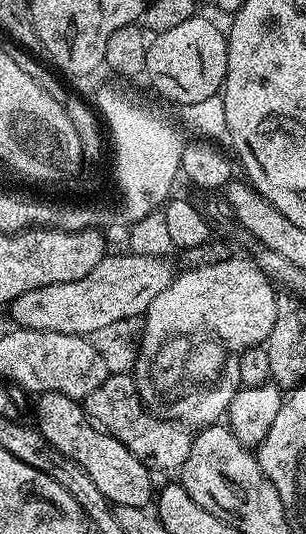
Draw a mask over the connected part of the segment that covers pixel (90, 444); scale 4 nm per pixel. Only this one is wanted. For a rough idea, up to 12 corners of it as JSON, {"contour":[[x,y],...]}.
{"contour":[[53,390],[36,429],[115,507],[146,508],[152,471]]}

